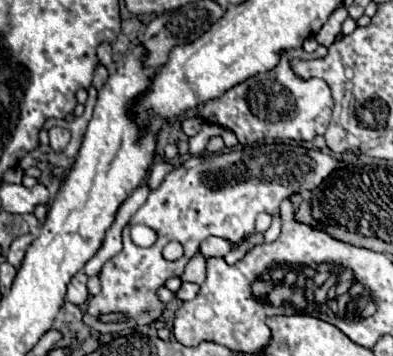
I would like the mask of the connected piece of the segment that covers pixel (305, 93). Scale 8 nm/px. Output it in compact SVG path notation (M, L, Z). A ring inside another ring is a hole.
M319 46L313 54L307 54L303 48L283 52L281 62L271 72L263 74L263 84L257 78L249 78L233 86L221 98L205 102L201 118L233 130L241 144L267 144L287 138L301 142L325 134L333 112L333 98L327 82L321 78L301 80L289 64L293 58L313 60L323 58L325 54L327 54L325 46ZM259 88L263 88L263 92L259 92Z

